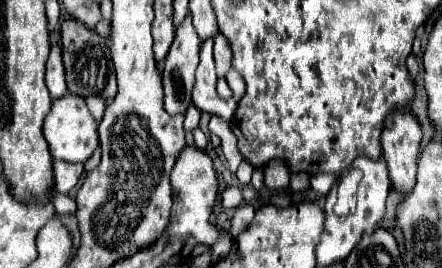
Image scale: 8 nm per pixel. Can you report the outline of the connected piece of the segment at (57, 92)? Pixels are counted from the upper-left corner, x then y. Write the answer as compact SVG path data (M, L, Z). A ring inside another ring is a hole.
M60 47L50 49L50 57L48 57L48 63L46 63L46 87L52 95L52 99L66 95L66 79L64 79Z

